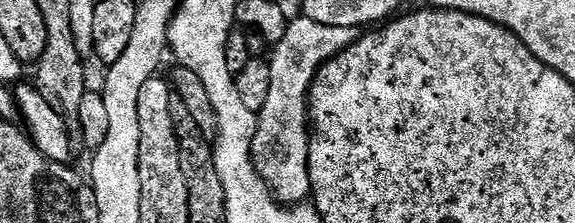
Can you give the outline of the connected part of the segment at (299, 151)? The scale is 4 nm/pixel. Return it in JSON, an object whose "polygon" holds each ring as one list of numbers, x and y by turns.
{"polygon":[[305,17,289,20,287,32,280,42,272,47,268,62,272,69,272,90,268,93,268,101,264,101,264,109,257,112,258,128,252,141,250,156,254,162,256,173,262,176,266,186,270,188,275,199,283,205,302,205,311,198,310,189,310,87,318,75,319,69,330,59,335,59,341,51,346,51,358,40,359,28,340,29,336,25,320,25,320,21,312,21]]}

